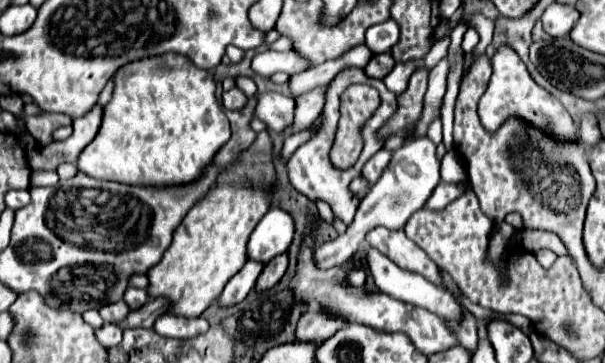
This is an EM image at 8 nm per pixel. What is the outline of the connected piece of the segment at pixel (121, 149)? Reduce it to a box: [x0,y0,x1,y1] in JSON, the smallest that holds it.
[78,53,230,185]

